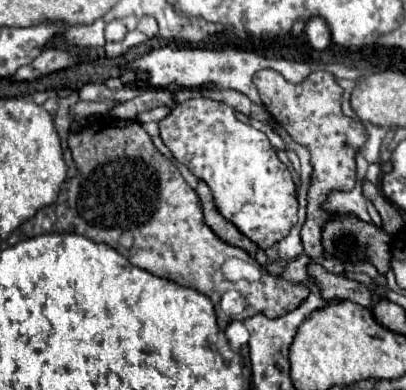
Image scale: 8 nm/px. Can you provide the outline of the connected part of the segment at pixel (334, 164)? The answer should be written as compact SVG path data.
M261 70L255 74L255 86L261 94L261 100L275 122L297 142L303 144L311 152L313 176L309 188L309 204L307 204L307 220L301 228L303 248L309 250L309 258L317 260L323 256L321 232L323 226L335 218L333 214L323 210L323 202L333 190L353 190L357 174L355 174L355 154L365 142L363 124L347 118L341 112L341 86L329 72L311 72L305 82L291 84L275 70Z

